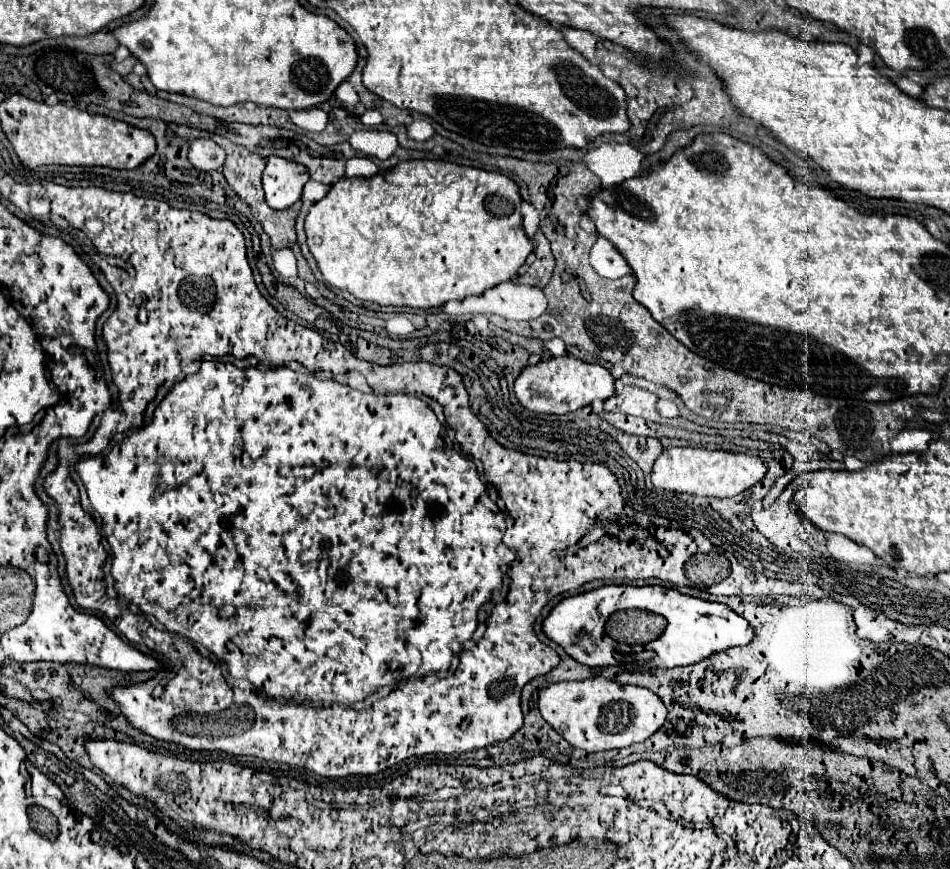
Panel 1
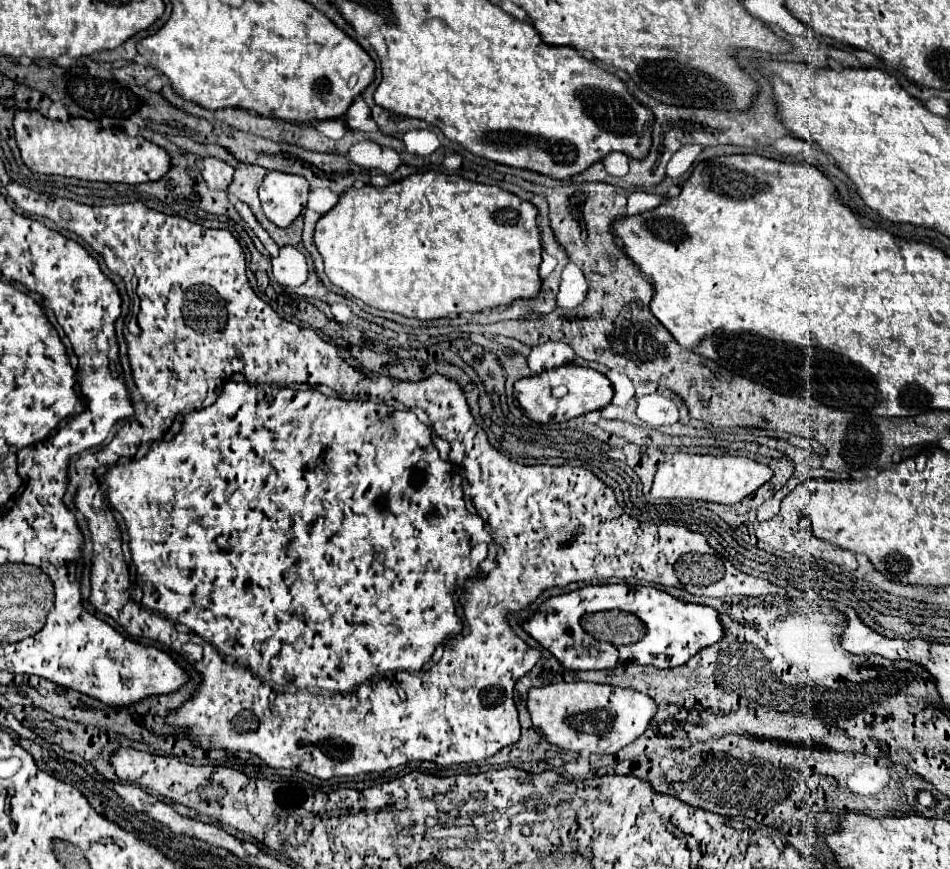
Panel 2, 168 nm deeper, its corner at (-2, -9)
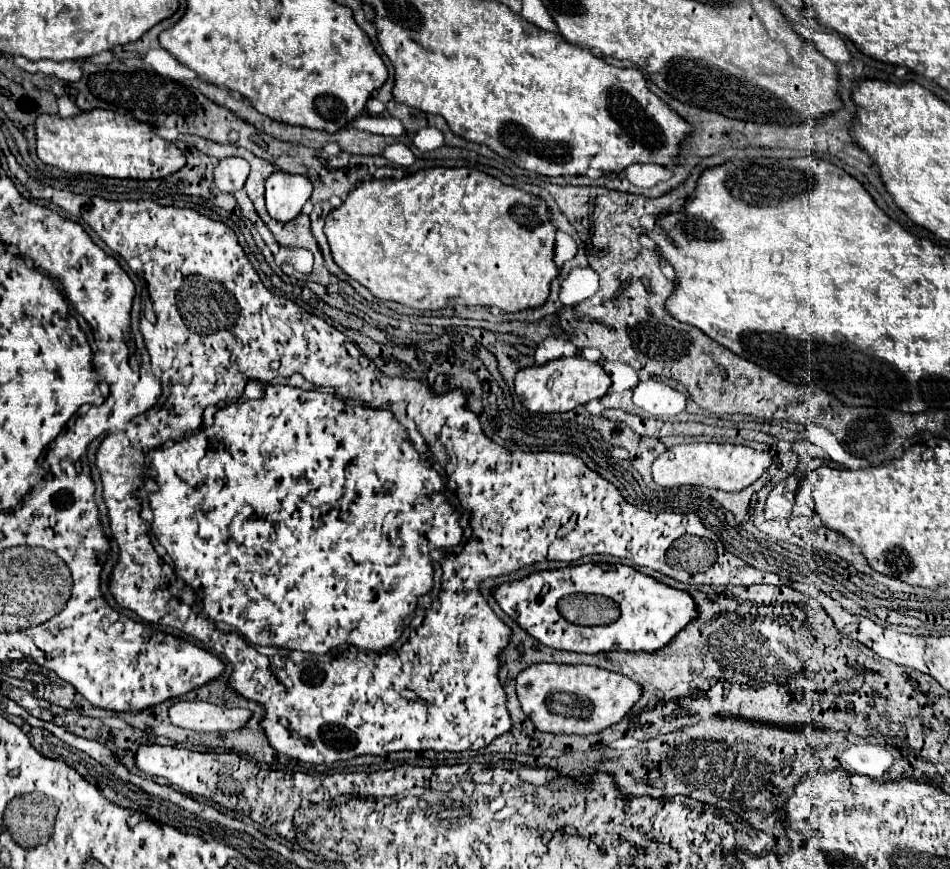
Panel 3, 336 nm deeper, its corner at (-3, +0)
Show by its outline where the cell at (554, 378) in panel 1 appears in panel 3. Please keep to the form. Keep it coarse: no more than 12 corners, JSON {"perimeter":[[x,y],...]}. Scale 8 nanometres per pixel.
{"perimeter":[[580,355],[516,373],[532,413],[564,413],[612,385]]}

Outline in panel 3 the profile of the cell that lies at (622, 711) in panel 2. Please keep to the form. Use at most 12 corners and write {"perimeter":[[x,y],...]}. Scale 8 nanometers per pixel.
{"perimeter":[[538,663],[516,693],[536,729],[594,735],[642,685],[600,667]]}

